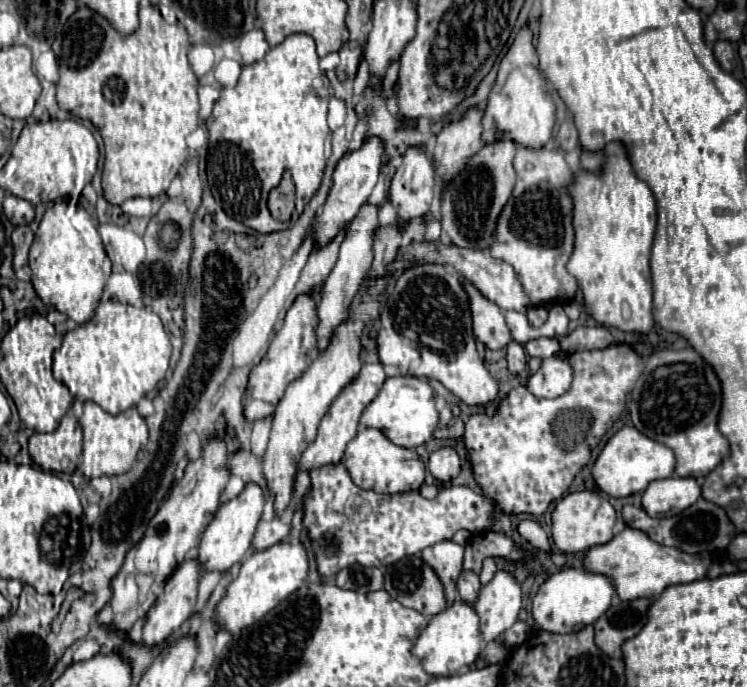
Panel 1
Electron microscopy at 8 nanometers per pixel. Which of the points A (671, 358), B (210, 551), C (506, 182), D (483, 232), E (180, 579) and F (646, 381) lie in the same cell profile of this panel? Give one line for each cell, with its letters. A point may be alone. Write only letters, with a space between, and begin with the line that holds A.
A F
B
C D
E

